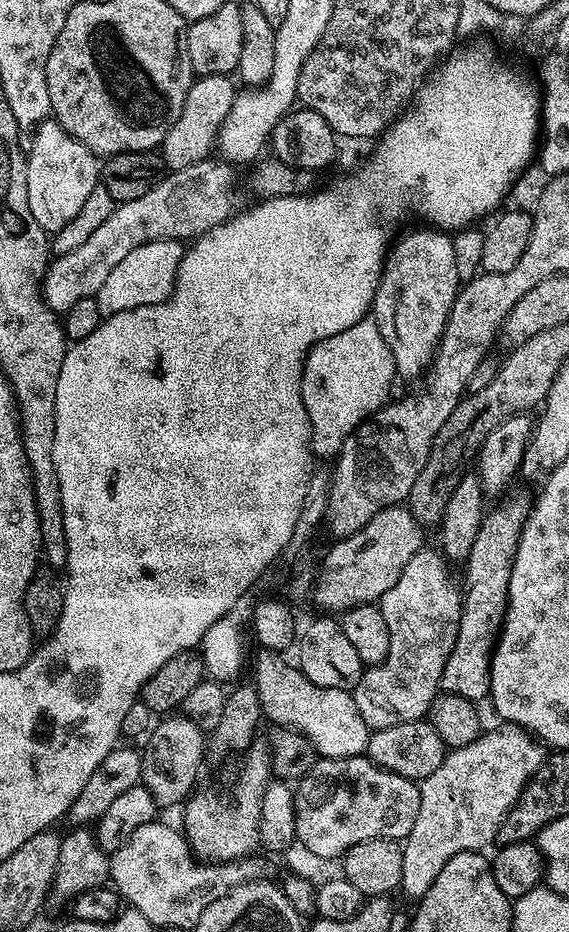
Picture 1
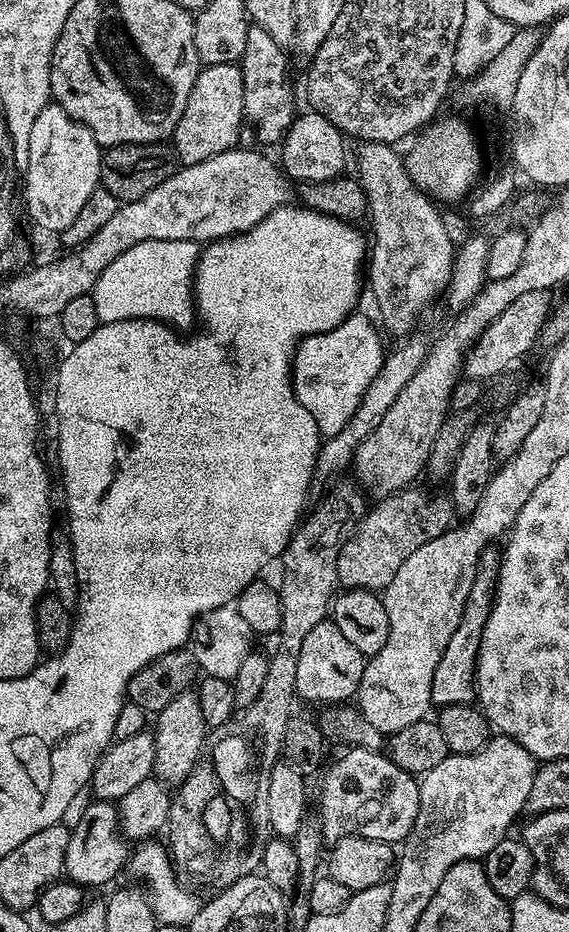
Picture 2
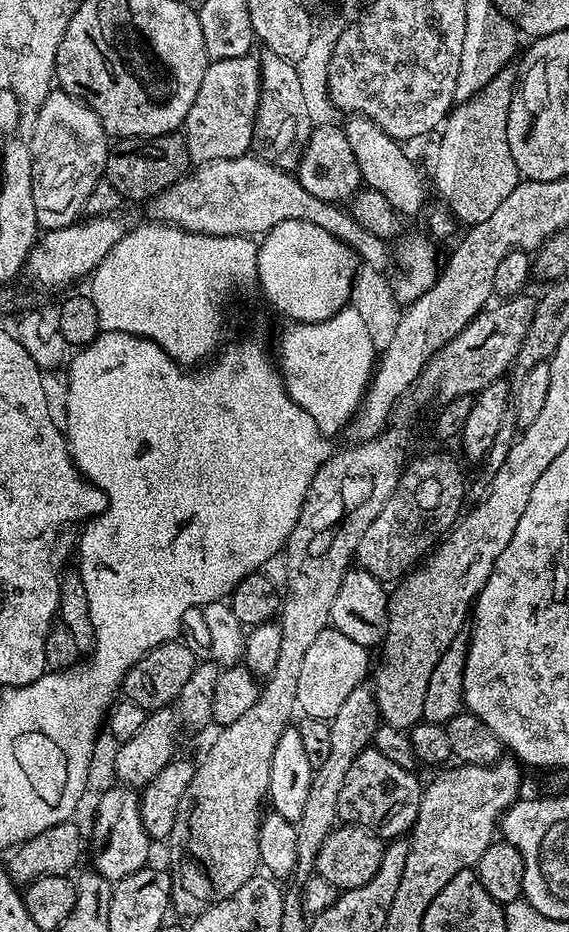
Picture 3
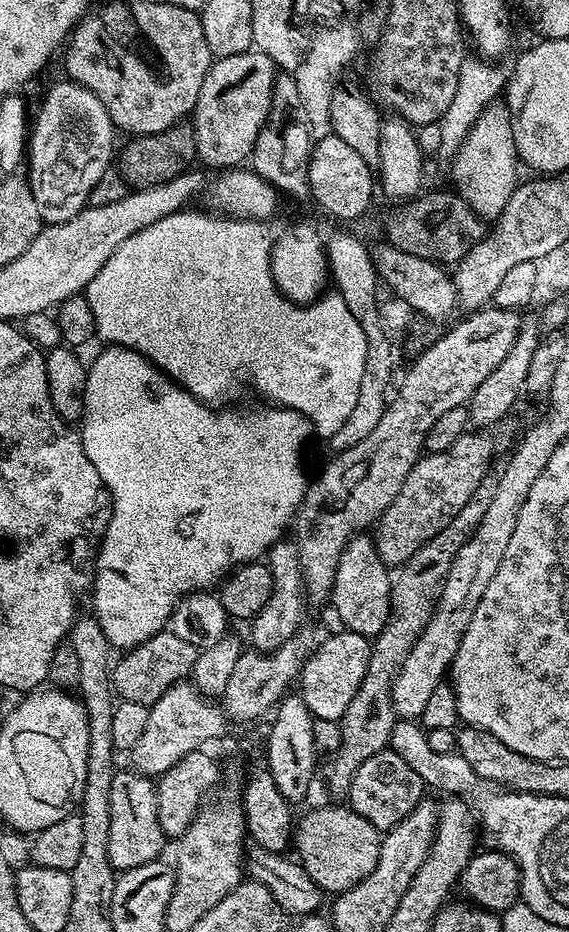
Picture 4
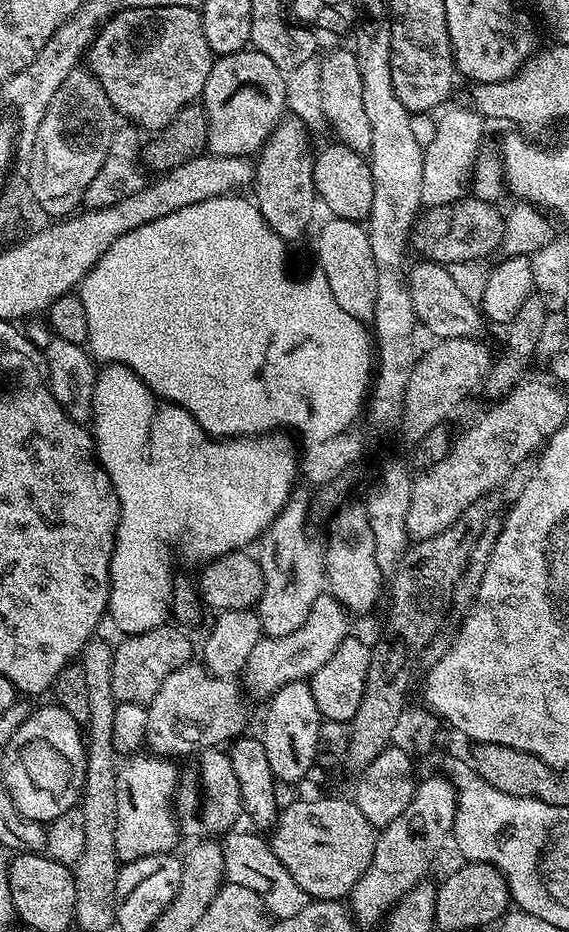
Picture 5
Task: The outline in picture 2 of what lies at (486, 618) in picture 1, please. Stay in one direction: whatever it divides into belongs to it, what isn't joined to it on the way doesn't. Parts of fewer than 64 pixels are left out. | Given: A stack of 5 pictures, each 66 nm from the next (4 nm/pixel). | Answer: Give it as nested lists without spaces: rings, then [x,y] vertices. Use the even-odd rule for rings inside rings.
[[[489,546],[480,555],[480,569],[476,572],[474,584],[470,586],[460,625],[454,634],[450,634],[450,643],[446,650],[442,650],[442,662],[438,662],[438,670],[434,670],[434,682],[430,682],[430,698],[437,709],[472,704],[476,699],[478,646],[482,646],[482,630],[486,630],[486,618],[490,618],[492,597],[496,595],[496,574],[500,571],[500,556],[497,549],[496,552],[494,549]]]

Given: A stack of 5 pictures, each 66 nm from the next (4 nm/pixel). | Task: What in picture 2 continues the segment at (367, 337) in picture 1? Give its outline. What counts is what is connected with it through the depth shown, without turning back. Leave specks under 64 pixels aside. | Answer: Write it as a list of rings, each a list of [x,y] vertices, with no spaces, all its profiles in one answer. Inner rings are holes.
[[[361,314],[347,316],[334,330],[299,341],[292,358],[292,385],[296,400],[314,414],[321,437],[338,434],[358,409],[371,380],[384,362],[386,348],[380,345],[377,325]]]

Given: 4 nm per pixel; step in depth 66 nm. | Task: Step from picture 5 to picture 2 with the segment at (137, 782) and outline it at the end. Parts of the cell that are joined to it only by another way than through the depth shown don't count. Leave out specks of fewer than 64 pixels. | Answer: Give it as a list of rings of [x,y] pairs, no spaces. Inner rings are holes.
[[[96,800],[84,812],[84,817],[74,824],[70,846],[66,846],[64,876],[81,886],[104,884],[121,871],[130,859],[130,844],[120,827],[120,814],[115,803]]]

